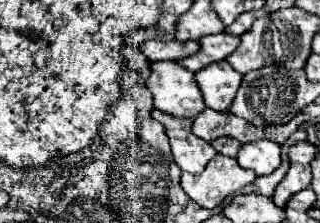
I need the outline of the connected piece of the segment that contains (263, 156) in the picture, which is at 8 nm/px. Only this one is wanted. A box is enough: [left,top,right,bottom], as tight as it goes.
[238,141,282,175]

